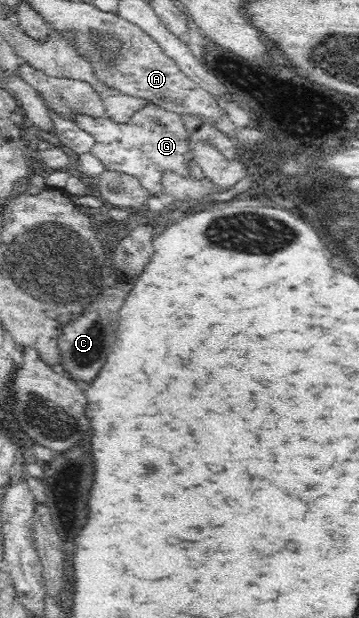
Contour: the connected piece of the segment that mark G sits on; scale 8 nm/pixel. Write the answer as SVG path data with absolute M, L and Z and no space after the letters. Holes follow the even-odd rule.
M148 102L145 107L129 116L129 120L114 121L106 115L77 115L74 122L94 137L95 145L90 153L101 160L107 170L120 170L138 178L146 193L158 196L161 194L158 190L158 173L161 168L169 168L179 173L190 172L188 162L194 156L187 143L190 135L183 126L181 117L177 112ZM155 120L160 120L160 123L154 122Z

